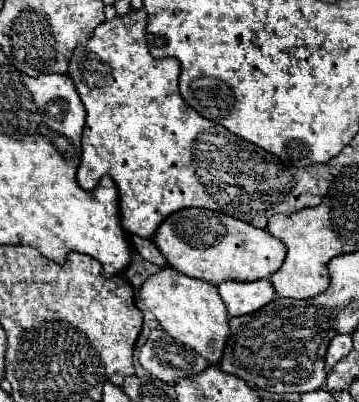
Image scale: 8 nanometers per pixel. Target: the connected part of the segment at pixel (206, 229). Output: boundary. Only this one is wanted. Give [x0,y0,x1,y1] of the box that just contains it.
[153,208,287,284]

